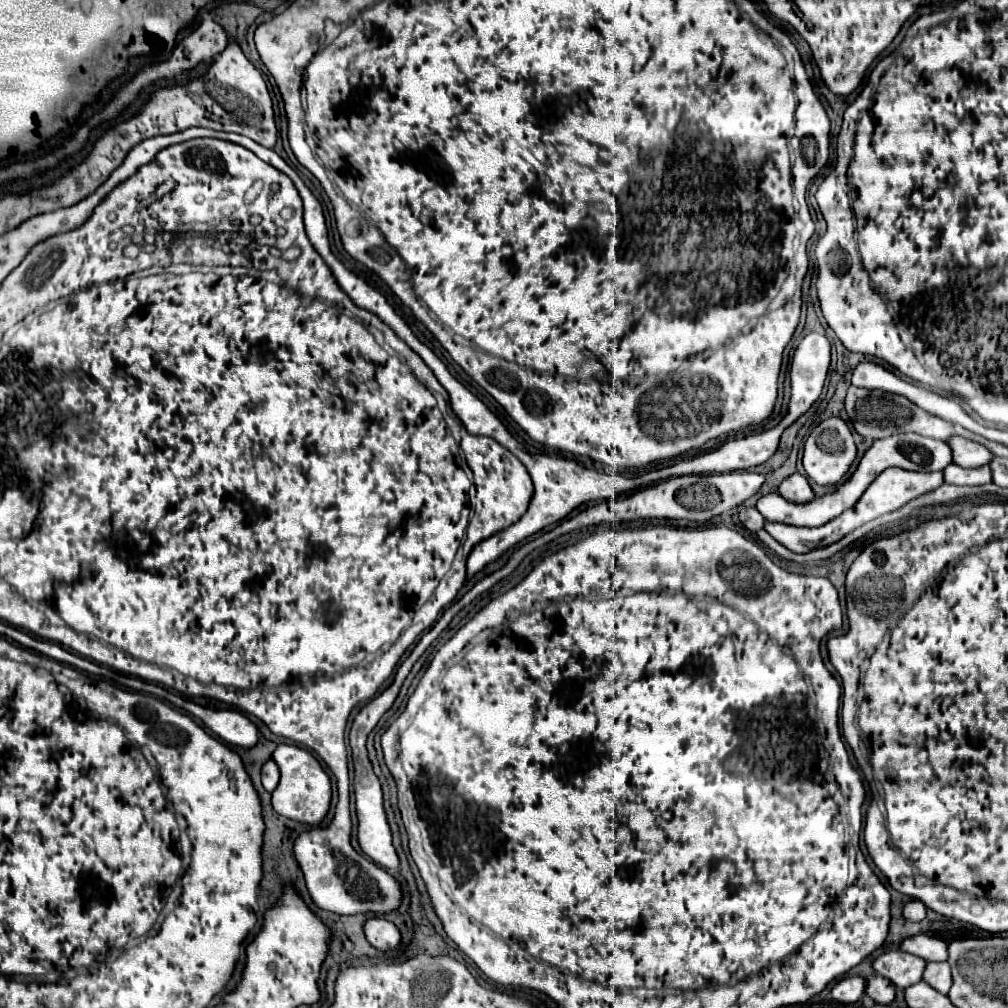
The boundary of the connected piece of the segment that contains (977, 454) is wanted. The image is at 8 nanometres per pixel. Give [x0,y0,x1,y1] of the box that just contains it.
[946,435,992,467]

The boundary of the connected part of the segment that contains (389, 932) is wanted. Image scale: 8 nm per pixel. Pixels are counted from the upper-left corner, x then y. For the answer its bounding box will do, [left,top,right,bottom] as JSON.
[364,917,400,951]

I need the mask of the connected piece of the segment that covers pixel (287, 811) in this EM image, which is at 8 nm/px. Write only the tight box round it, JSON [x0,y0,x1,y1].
[272,745,330,825]

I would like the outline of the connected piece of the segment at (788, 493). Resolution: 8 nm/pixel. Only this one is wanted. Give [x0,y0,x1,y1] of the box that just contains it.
[778,473,814,503]

